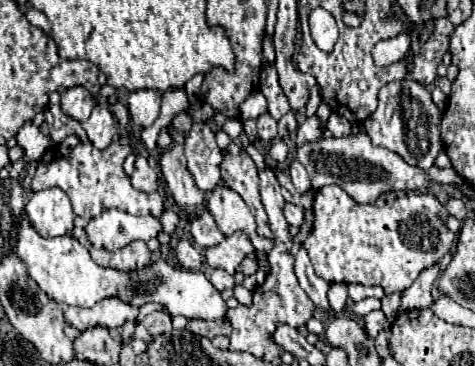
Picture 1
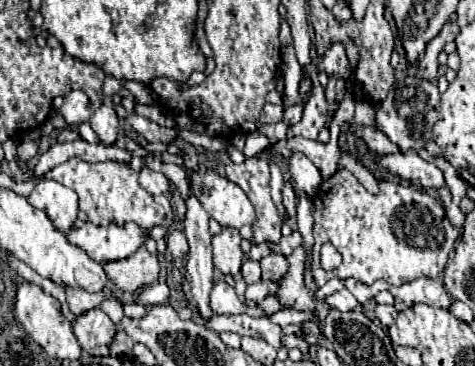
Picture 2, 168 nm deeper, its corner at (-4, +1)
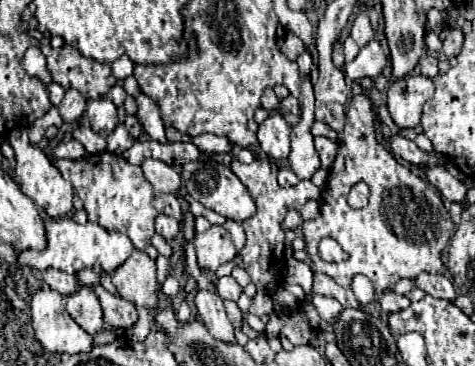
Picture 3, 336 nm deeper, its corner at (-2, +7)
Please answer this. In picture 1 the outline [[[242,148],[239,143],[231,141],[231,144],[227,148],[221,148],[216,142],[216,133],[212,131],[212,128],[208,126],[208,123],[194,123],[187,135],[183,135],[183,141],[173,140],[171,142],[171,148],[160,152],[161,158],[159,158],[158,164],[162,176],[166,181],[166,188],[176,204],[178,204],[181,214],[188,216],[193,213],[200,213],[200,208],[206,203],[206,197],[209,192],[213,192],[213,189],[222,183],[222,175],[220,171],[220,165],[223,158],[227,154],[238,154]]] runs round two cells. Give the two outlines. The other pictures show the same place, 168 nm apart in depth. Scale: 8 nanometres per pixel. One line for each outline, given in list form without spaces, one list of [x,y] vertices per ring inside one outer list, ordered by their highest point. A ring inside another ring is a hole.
[[[194,123],[187,135],[183,135],[182,145],[184,156],[187,159],[187,168],[193,177],[197,189],[204,195],[213,192],[213,189],[222,183],[220,165],[227,154],[238,154],[242,149],[239,143],[231,141],[227,148],[221,148],[216,142],[216,133],[208,126],[208,123]]]
[[[173,140],[171,148],[163,150],[160,154],[158,164],[166,181],[166,188],[178,204],[181,214],[188,216],[200,213],[200,208],[206,203],[206,197],[197,189],[189,173],[182,142]]]

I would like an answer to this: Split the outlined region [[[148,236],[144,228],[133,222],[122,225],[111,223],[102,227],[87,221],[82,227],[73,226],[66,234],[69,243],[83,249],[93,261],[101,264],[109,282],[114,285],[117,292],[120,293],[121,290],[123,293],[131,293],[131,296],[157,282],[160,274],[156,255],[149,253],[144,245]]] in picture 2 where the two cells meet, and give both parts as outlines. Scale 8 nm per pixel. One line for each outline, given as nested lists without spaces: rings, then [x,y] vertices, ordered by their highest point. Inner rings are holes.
[[[87,221],[82,227],[72,227],[66,237],[69,243],[79,247],[93,261],[103,264],[125,259],[144,245],[148,234],[135,223],[111,223],[105,227]]]
[[[141,245],[130,257],[105,263],[102,267],[117,292],[121,290],[131,293],[131,296],[157,282],[160,274],[156,255],[149,253],[145,245]]]

